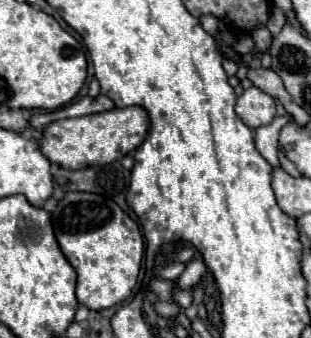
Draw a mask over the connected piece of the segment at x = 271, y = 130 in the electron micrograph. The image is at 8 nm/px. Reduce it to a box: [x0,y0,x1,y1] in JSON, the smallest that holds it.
[254,116,290,166]

